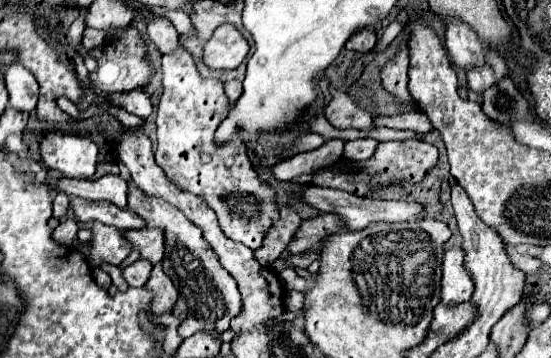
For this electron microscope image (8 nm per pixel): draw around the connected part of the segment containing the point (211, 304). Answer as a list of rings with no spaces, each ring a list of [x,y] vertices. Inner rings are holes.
[[[128,181],[128,209],[134,209],[148,227],[162,227],[166,231],[166,255],[164,255],[164,271],[176,283],[178,301],[174,305],[176,313],[186,311],[186,319],[180,325],[180,335],[190,337],[196,331],[204,329],[230,329],[232,317],[236,317],[242,309],[242,299],[234,277],[220,265],[214,249],[202,237],[202,231],[184,217],[180,209],[168,205],[158,197],[148,197],[134,181]],[[212,315],[220,315],[212,323]]]

